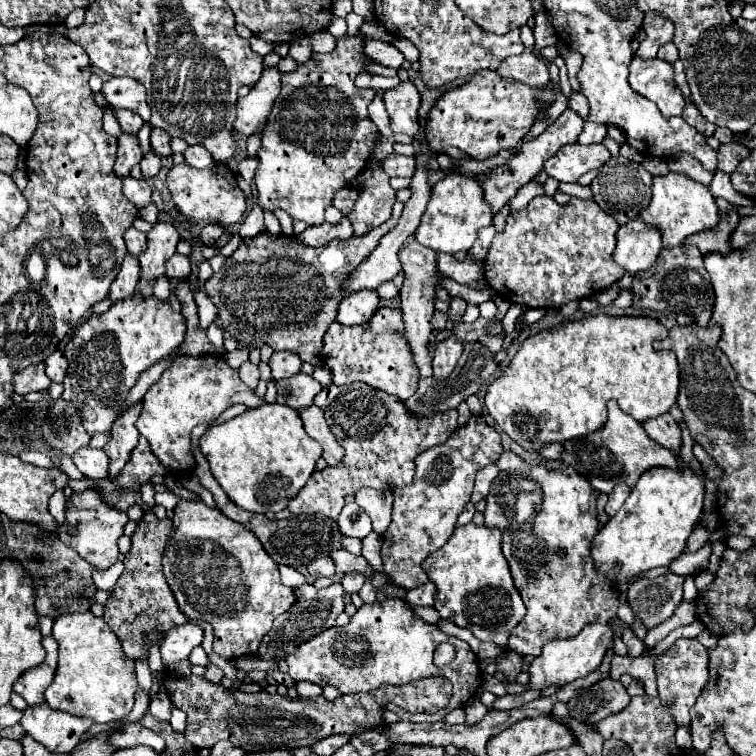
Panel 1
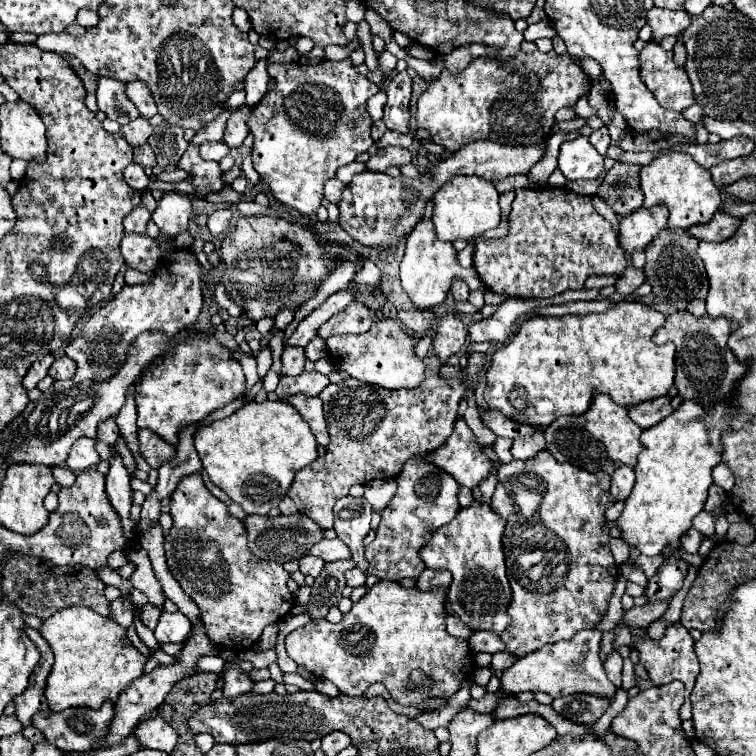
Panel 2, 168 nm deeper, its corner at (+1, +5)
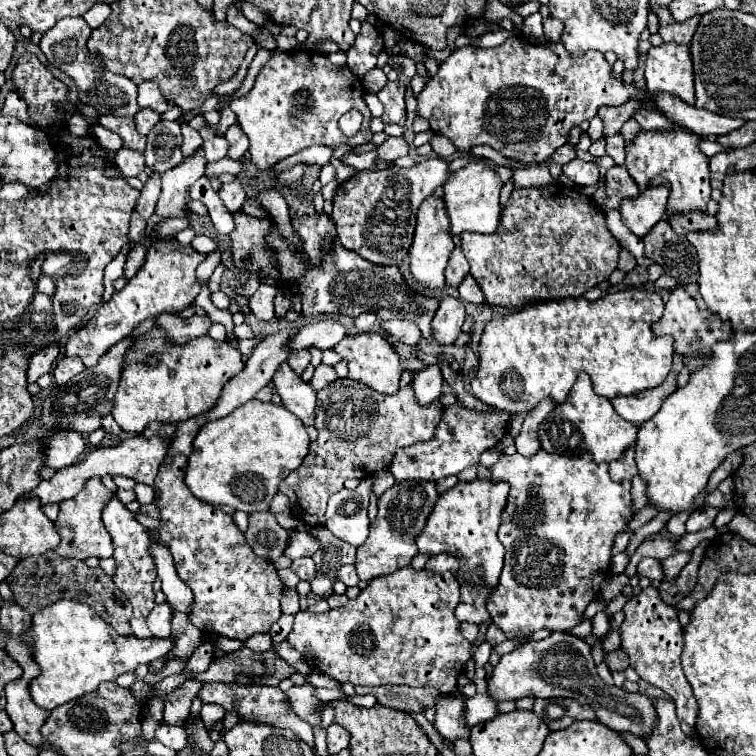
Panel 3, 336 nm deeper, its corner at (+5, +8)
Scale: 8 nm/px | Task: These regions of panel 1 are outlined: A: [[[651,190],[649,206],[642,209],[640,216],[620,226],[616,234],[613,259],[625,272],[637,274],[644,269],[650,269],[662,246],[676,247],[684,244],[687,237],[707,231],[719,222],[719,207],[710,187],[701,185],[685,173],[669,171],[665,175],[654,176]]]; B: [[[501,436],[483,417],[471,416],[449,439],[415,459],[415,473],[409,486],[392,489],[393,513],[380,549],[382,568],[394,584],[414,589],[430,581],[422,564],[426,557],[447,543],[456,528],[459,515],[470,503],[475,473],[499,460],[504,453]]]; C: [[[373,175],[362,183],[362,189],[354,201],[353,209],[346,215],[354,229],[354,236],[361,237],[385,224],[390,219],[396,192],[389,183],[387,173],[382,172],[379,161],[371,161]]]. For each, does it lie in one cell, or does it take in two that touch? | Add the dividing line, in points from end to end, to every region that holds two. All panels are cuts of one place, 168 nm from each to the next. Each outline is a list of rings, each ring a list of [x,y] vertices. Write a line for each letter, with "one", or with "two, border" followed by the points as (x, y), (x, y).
A: two, border (640, 215), (640, 218), (646, 224), (655, 226), (660, 231), (662, 245)
B: one
C: one

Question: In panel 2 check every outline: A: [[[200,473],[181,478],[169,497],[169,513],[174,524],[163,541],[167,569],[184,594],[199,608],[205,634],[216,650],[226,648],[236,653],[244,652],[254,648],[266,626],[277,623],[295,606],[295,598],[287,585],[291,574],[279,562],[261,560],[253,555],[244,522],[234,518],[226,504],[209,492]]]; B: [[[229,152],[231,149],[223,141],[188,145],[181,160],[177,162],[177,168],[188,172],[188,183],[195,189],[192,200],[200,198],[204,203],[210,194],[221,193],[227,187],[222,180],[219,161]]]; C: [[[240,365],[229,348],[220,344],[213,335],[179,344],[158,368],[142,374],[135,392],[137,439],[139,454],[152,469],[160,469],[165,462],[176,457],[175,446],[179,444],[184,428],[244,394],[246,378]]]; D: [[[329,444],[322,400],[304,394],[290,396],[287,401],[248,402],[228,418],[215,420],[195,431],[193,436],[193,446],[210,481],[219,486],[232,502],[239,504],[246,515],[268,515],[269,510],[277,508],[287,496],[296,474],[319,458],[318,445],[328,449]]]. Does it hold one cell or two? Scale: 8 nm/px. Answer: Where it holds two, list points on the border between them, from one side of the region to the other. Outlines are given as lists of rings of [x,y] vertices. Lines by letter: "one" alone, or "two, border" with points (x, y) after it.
A: one
B: two, border (199, 146), (198, 153), (203, 159), (218, 162)
C: two, border (139, 429), (142, 427), (151, 429), (174, 447)
D: two, border (287, 400), (308, 424), (318, 444)

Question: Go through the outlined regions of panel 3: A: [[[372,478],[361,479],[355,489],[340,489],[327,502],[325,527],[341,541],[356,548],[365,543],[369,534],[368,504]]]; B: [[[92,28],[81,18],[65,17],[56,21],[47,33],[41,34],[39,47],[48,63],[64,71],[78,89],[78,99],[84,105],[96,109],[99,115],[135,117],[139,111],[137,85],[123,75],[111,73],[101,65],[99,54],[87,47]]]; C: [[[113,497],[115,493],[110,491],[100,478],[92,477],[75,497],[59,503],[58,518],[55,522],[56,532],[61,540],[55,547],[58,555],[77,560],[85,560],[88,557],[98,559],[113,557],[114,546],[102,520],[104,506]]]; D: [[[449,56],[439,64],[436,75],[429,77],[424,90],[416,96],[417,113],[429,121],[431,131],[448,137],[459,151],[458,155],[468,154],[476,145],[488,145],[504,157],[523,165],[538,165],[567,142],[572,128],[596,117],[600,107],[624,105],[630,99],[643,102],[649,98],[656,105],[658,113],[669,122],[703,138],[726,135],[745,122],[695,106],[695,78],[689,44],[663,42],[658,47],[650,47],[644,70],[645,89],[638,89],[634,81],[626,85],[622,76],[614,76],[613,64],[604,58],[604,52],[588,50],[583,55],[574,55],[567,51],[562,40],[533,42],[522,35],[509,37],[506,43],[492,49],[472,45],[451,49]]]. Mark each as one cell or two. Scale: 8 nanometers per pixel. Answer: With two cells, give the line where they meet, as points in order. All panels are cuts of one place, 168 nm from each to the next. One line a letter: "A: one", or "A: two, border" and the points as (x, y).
A: one
B: one
C: one
D: two, border (645, 87), (648, 91), (654, 93), (661, 91), (670, 92), (681, 100), (694, 105)

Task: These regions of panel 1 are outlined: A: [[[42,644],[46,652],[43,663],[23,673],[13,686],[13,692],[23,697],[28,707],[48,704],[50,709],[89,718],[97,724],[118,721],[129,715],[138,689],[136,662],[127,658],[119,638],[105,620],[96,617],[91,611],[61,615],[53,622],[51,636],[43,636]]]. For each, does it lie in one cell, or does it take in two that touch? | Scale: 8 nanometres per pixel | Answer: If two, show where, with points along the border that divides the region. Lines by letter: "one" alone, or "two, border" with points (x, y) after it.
A: two, border (52, 635), (57, 644), (57, 662), (54, 676), (43, 692), (46, 703)

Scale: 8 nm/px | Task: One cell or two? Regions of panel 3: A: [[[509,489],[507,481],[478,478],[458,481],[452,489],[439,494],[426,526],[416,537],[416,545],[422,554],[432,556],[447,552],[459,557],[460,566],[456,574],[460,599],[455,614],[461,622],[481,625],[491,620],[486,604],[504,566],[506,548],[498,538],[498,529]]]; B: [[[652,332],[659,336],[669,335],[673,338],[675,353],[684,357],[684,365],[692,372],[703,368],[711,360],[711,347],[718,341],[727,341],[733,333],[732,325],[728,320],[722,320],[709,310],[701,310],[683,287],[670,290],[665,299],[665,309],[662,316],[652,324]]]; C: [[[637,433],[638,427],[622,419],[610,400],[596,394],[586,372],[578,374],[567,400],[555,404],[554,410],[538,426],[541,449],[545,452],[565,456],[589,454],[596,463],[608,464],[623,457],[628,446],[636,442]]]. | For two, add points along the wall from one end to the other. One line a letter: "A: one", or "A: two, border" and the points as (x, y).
A: one
B: one
C: one

